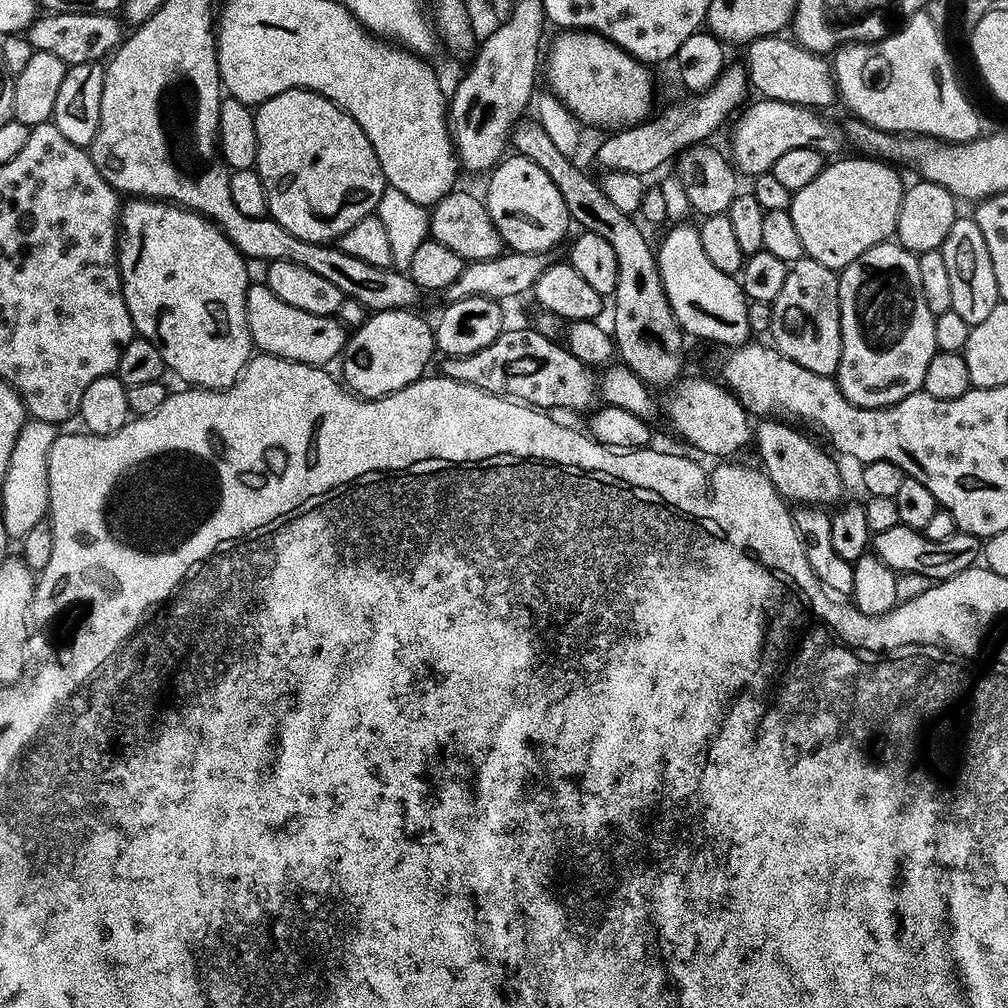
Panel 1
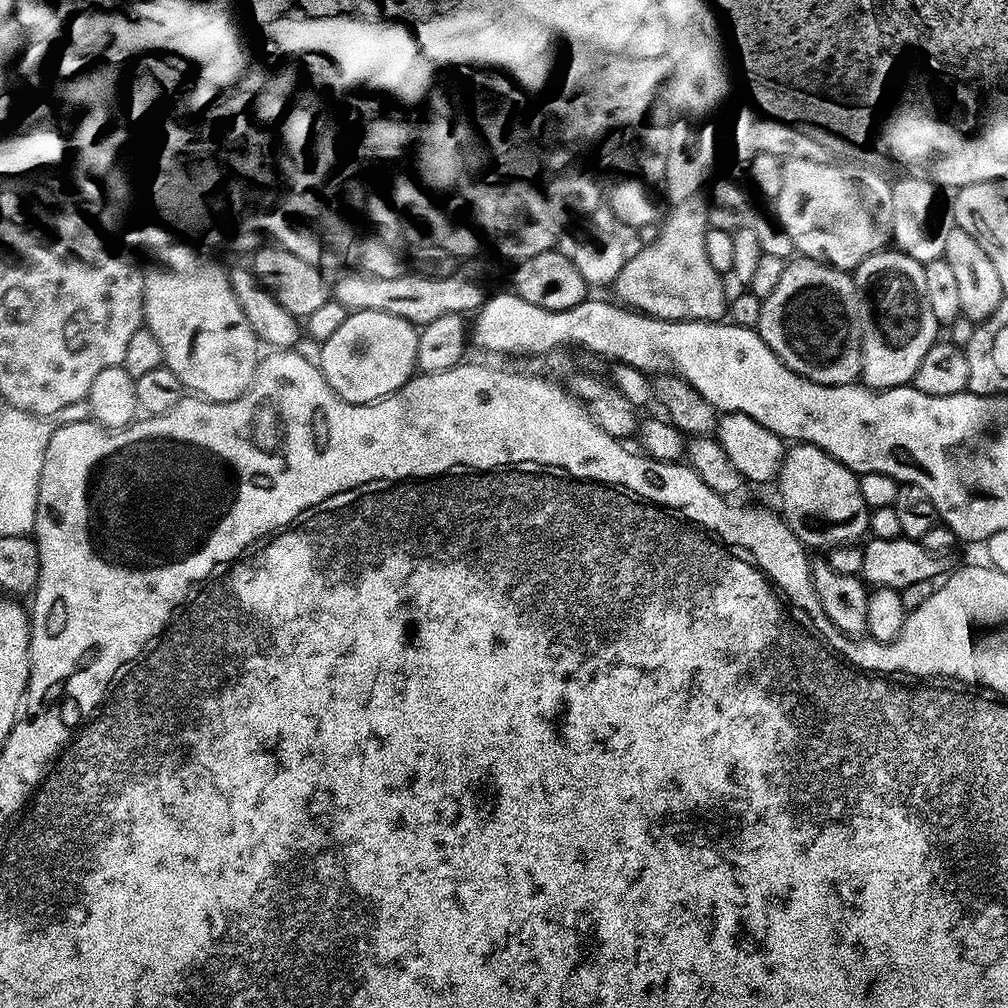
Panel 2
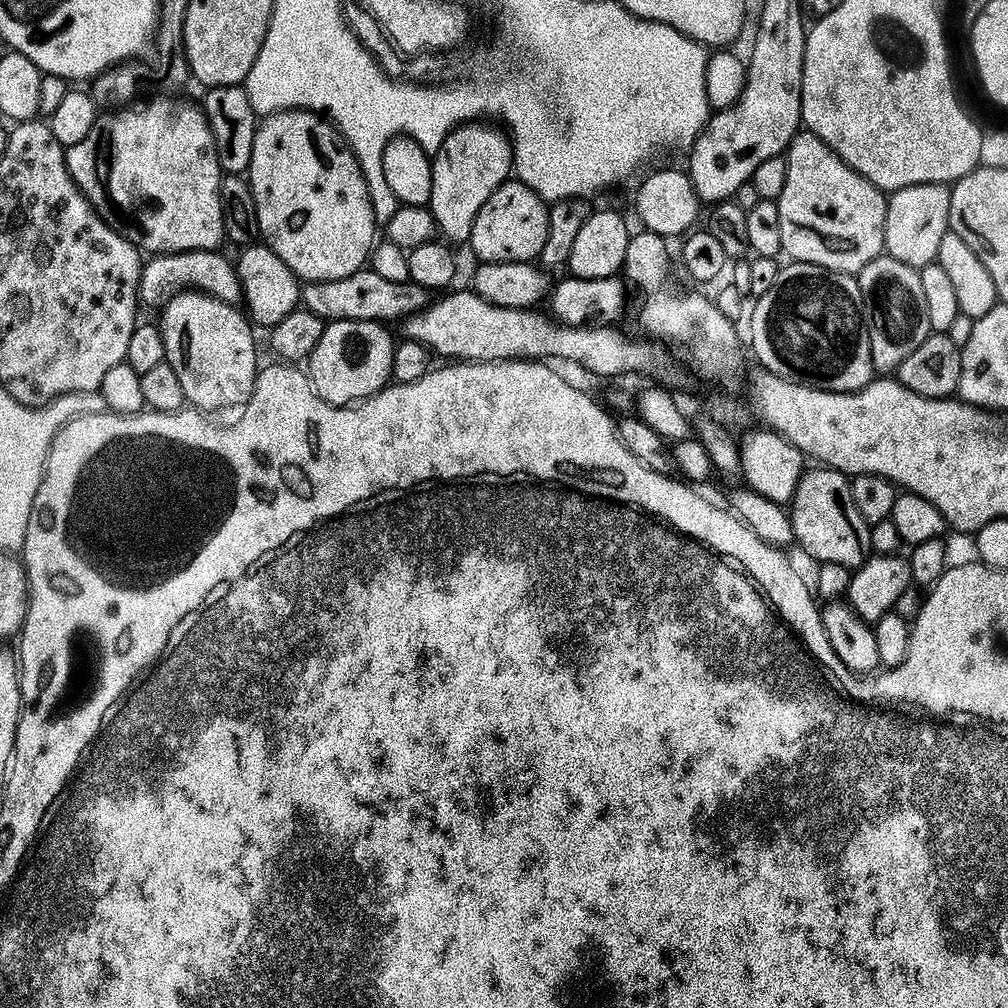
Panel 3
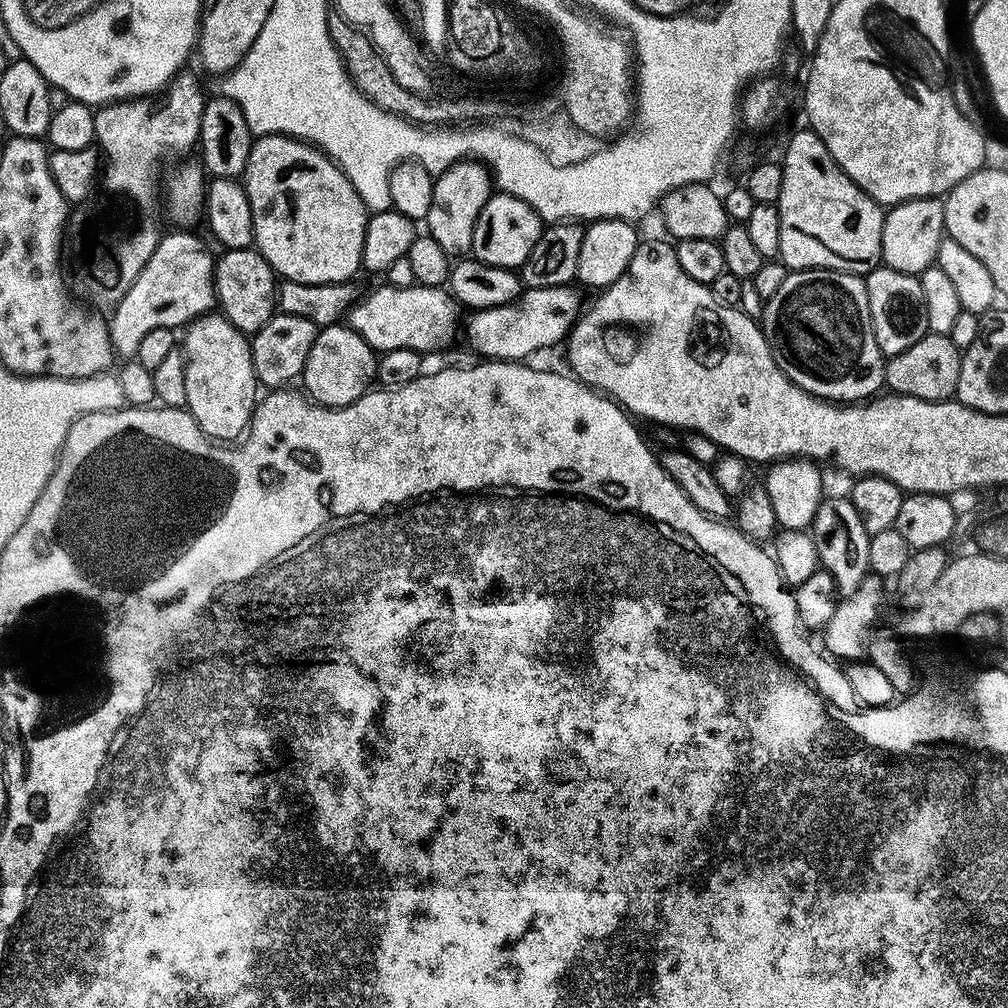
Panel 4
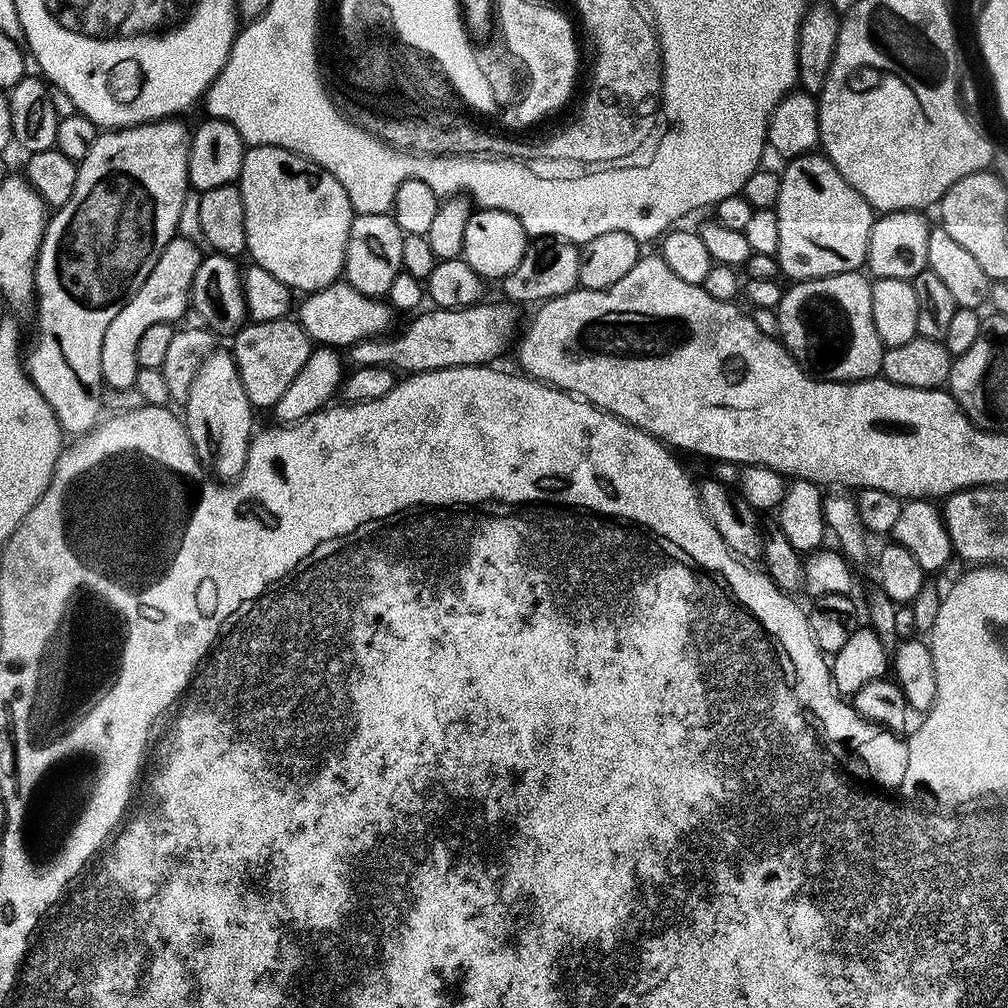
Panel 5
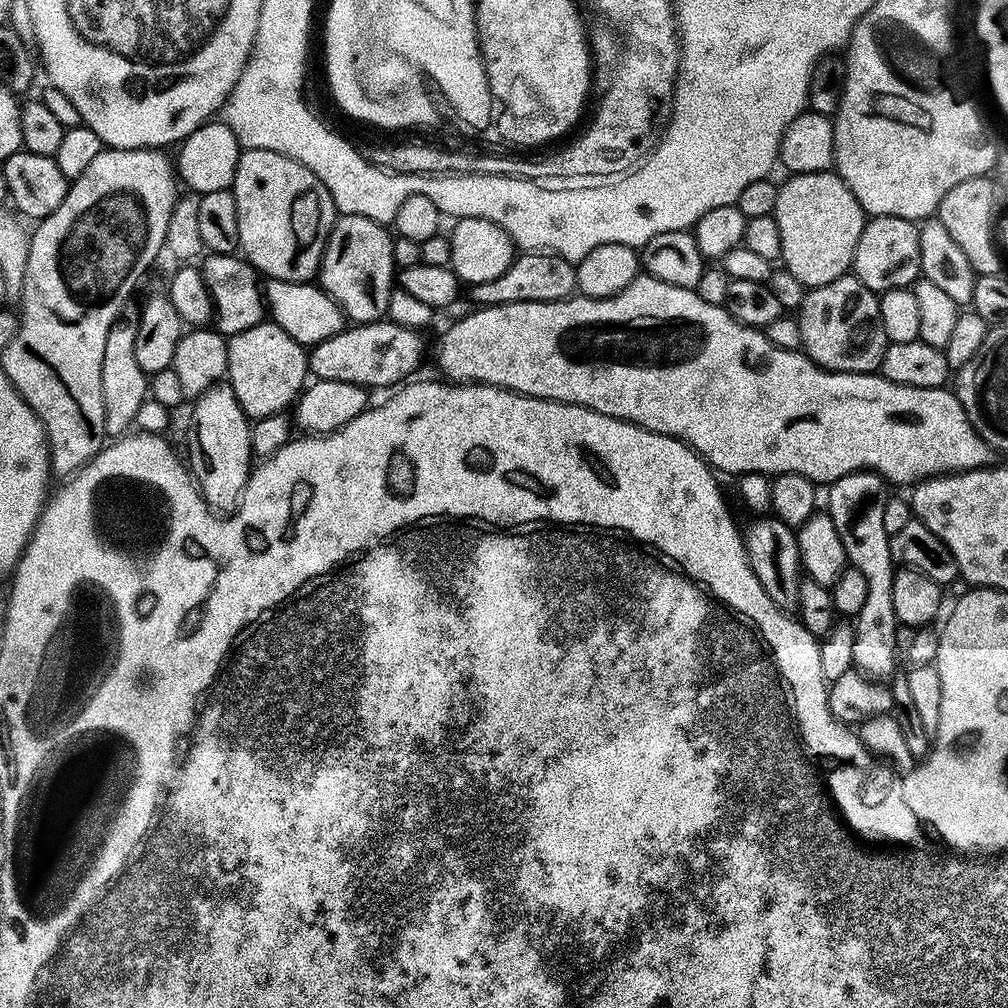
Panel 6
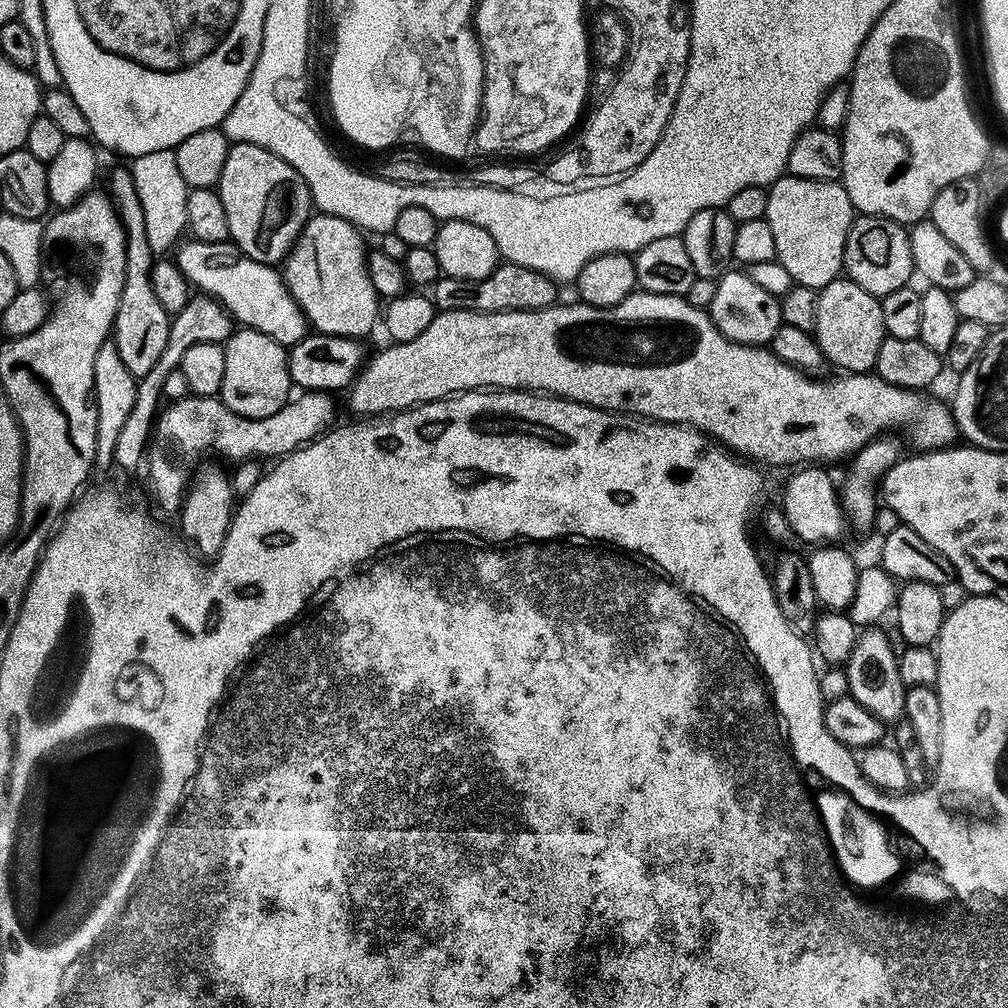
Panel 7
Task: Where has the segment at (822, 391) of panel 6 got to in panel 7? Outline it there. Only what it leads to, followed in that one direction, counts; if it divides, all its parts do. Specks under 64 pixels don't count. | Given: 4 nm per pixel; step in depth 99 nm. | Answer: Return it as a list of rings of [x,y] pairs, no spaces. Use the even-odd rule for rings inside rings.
[[[637,290],[632,292],[622,302],[618,302],[614,306],[609,308],[599,308],[598,306],[590,306],[583,302],[575,302],[576,304],[564,304],[557,302],[552,305],[551,308],[531,308],[530,310],[518,310],[517,312],[471,312],[470,310],[446,310],[445,312],[437,311],[434,322],[430,322],[430,326],[426,326],[426,331],[423,334],[418,334],[418,338],[414,338],[414,342],[402,342],[397,344],[395,342],[389,343],[389,348],[381,350],[377,356],[369,355],[366,363],[360,370],[359,376],[352,381],[350,385],[350,391],[347,393],[348,404],[357,412],[357,417],[360,418],[376,418],[381,414],[395,414],[402,412],[406,408],[414,408],[417,404],[429,404],[431,400],[447,400],[449,396],[457,395],[461,392],[475,392],[477,390],[519,390],[522,392],[535,392],[537,394],[547,394],[550,396],[559,396],[562,400],[573,400],[579,404],[584,404],[589,410],[599,410],[602,412],[614,412],[617,414],[635,414],[637,417],[654,420],[662,424],[687,424],[690,428],[696,428],[698,431],[704,433],[706,436],[712,437],[717,444],[723,444],[729,452],[735,454],[737,457],[743,458],[748,462],[755,462],[757,465],[765,466],[764,464],[796,464],[801,462],[828,462],[824,460],[844,460],[856,455],[860,449],[865,448],[871,440],[875,440],[885,434],[895,433],[895,428],[908,428],[908,436],[912,439],[913,449],[916,450],[935,450],[938,448],[947,448],[955,445],[958,440],[958,429],[956,426],[956,419],[952,417],[952,409],[947,403],[944,404],[940,400],[931,400],[928,394],[925,394],[920,390],[913,390],[910,388],[899,388],[898,386],[890,386],[883,378],[875,374],[840,374],[837,380],[816,380],[820,378],[813,378],[811,375],[805,374],[800,369],[790,366],[786,362],[782,362],[782,358],[778,358],[772,353],[771,347],[761,346],[759,348],[751,348],[748,344],[736,344],[732,340],[727,340],[724,335],[718,330],[718,326],[714,326],[711,315],[703,308],[695,308],[690,306],[690,302],[684,296],[668,296],[665,293],[650,293],[643,290]]]

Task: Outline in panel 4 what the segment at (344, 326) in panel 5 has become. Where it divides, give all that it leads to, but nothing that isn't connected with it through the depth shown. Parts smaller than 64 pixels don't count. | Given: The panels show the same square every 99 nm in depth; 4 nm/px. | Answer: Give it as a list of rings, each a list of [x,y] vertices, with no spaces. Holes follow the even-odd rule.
[[[415,283],[411,284],[409,288],[395,288],[389,284],[382,284],[382,287],[357,299],[349,308],[346,322],[370,347],[379,353],[412,348],[418,353],[427,354],[427,352],[436,352],[451,342],[452,335],[456,332],[456,323],[460,324],[462,320],[459,311],[461,312],[461,309],[447,287],[431,288]]]

